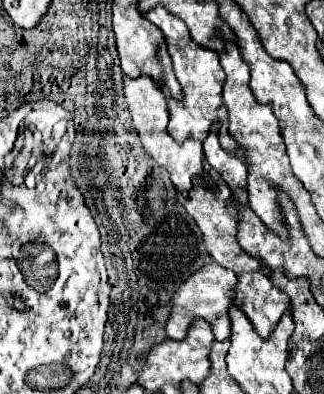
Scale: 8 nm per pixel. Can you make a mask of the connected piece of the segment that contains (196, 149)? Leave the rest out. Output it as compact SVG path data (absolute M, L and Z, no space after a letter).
M140 75L136 79L124 77L124 93L126 93L126 101L128 101L128 109L132 113L132 121L134 121L134 129L138 131L144 149L152 155L152 159L160 165L164 165L168 169L168 173L172 175L172 179L176 175L182 175L184 171L188 171L192 177L202 177L206 181L212 183L210 175L204 169L204 151L202 151L202 143L200 141L184 141L184 143L174 143L174 139L168 135L168 121L170 121L170 111L168 111L168 103L166 103L166 95L164 91L148 77L148 75Z

